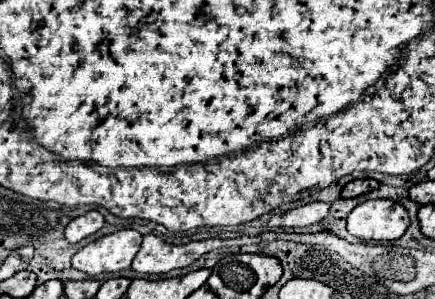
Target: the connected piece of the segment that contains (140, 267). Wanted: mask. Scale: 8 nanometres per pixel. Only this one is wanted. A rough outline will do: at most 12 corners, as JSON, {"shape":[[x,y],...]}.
{"shape":[[146,235],[132,269],[160,275],[226,247],[226,239],[170,245]]}

